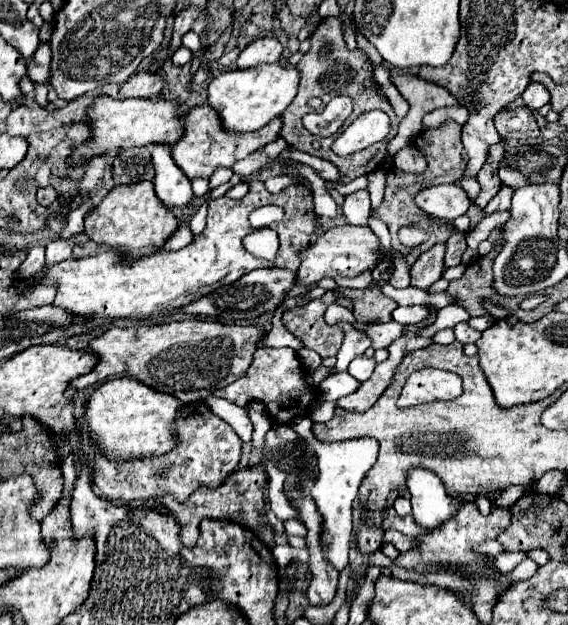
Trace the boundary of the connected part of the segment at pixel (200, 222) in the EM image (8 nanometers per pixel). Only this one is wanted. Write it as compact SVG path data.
M209 198L208 201L200 207L200 209L197 211L197 213L189 222L192 234L194 236L201 233L206 226L208 202L209 202Z

